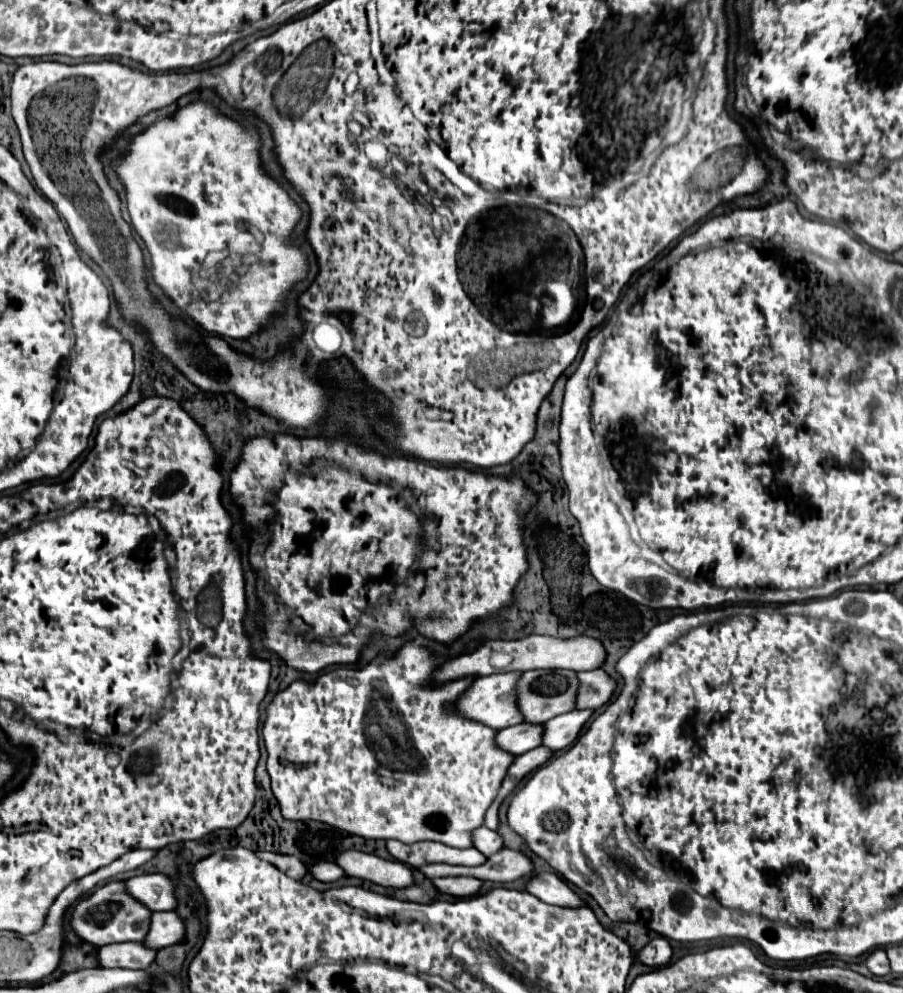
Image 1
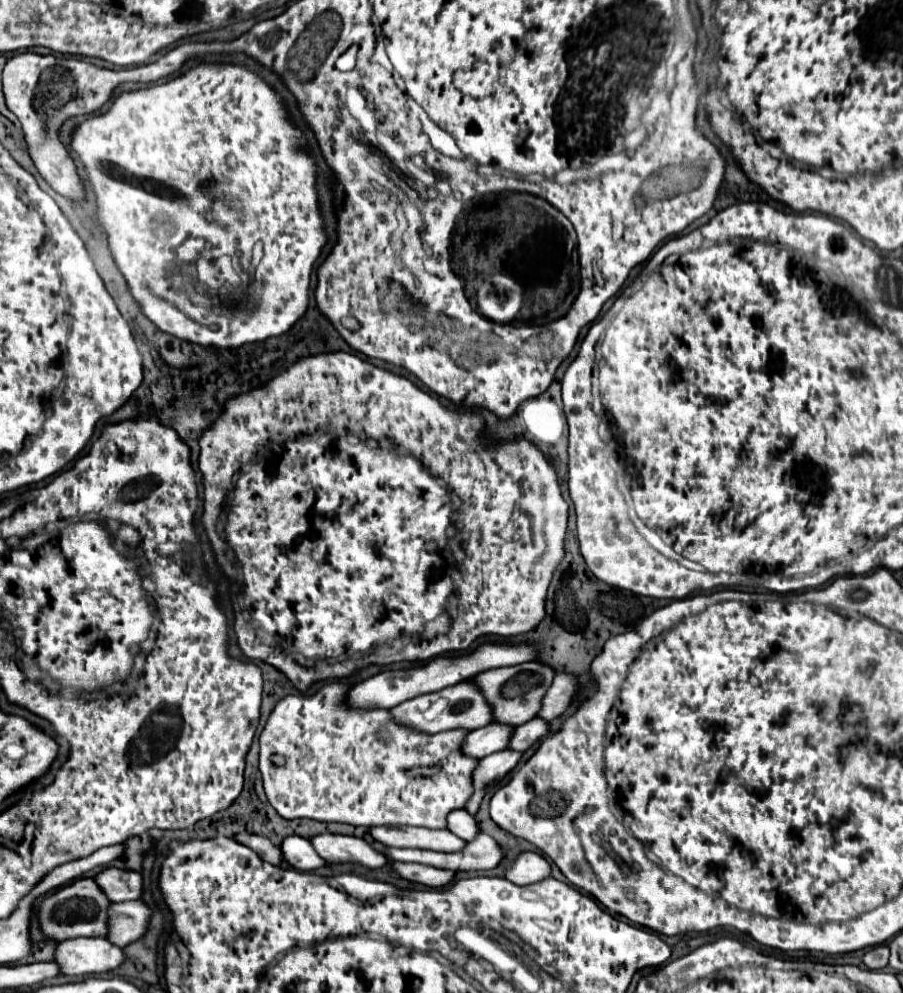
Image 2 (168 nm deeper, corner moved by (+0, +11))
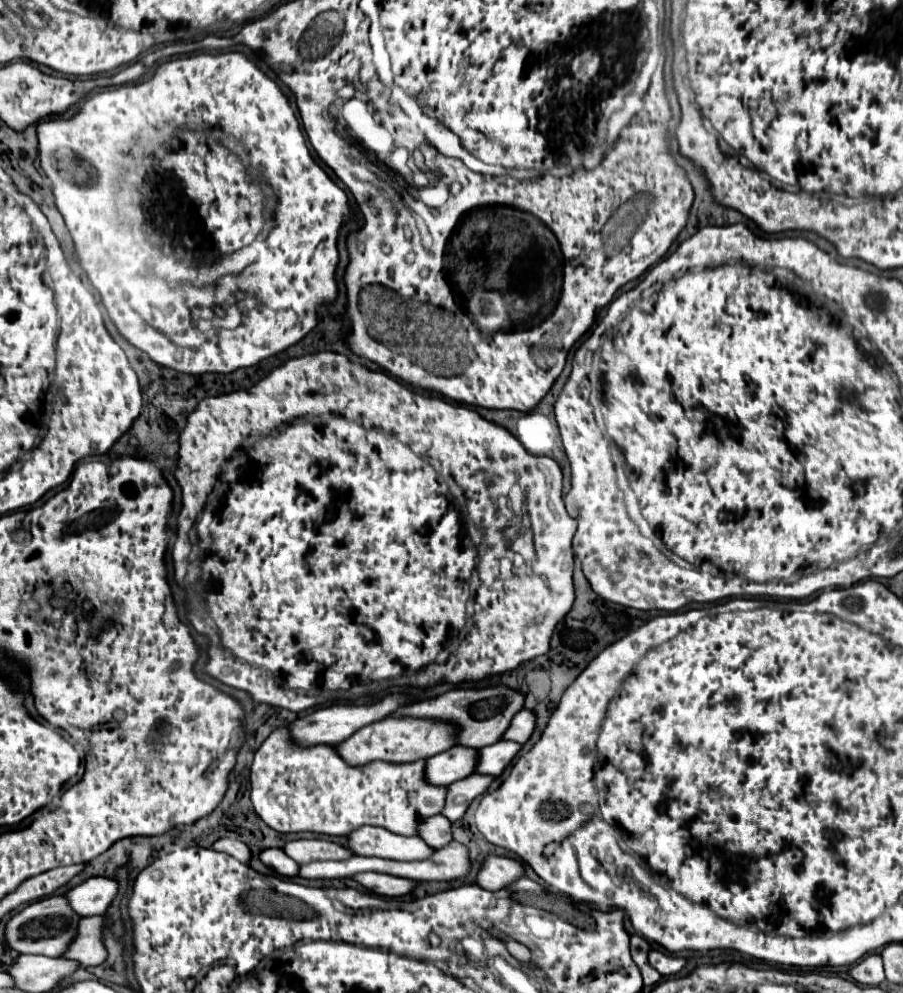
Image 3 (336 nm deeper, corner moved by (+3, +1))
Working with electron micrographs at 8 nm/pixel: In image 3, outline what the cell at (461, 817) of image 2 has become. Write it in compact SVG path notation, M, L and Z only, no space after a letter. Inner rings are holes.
M441 815L427 817L417 825L417 835L429 847L437 849L437 845L445 845L445 841L451 841L451 821Z

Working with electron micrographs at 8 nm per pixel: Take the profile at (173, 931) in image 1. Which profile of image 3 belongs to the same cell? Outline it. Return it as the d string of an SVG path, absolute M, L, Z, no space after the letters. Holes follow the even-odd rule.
M85 917L77 925L77 935L63 953L65 959L77 961L81 967L95 967L105 961L105 947L101 945L103 917Z

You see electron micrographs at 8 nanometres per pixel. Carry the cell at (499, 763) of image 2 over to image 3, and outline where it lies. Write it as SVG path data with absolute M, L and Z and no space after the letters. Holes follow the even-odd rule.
M465 777L461 781L455 781L447 787L447 797L445 797L445 807L441 809L441 815L447 817L449 821L457 821L463 817L467 811L469 803L485 793L485 789L491 785L493 777Z

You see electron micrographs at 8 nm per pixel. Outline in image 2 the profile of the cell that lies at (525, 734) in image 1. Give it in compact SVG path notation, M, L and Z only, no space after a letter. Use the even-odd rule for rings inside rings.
M490 723L486 727L480 727L472 731L464 741L464 755L472 755L476 759L482 759L486 755L492 755L500 749L508 747L508 739L512 739L514 727L508 727L506 723Z

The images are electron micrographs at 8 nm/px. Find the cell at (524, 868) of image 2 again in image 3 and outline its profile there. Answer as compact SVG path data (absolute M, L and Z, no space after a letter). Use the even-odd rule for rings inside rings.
M487 855L481 863L481 869L477 873L475 883L481 889L497 891L505 887L507 883L513 883L517 877L523 875L523 867L519 861L509 859L509 857L497 857L497 855Z

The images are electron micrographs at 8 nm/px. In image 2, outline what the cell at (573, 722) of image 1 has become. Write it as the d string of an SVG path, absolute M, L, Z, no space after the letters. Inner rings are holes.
M530 719L528 723L516 727L512 739L510 739L510 749L516 749L516 751L526 751L530 749L536 741L540 741L542 737L548 737L550 733L550 723L544 721L544 719Z

